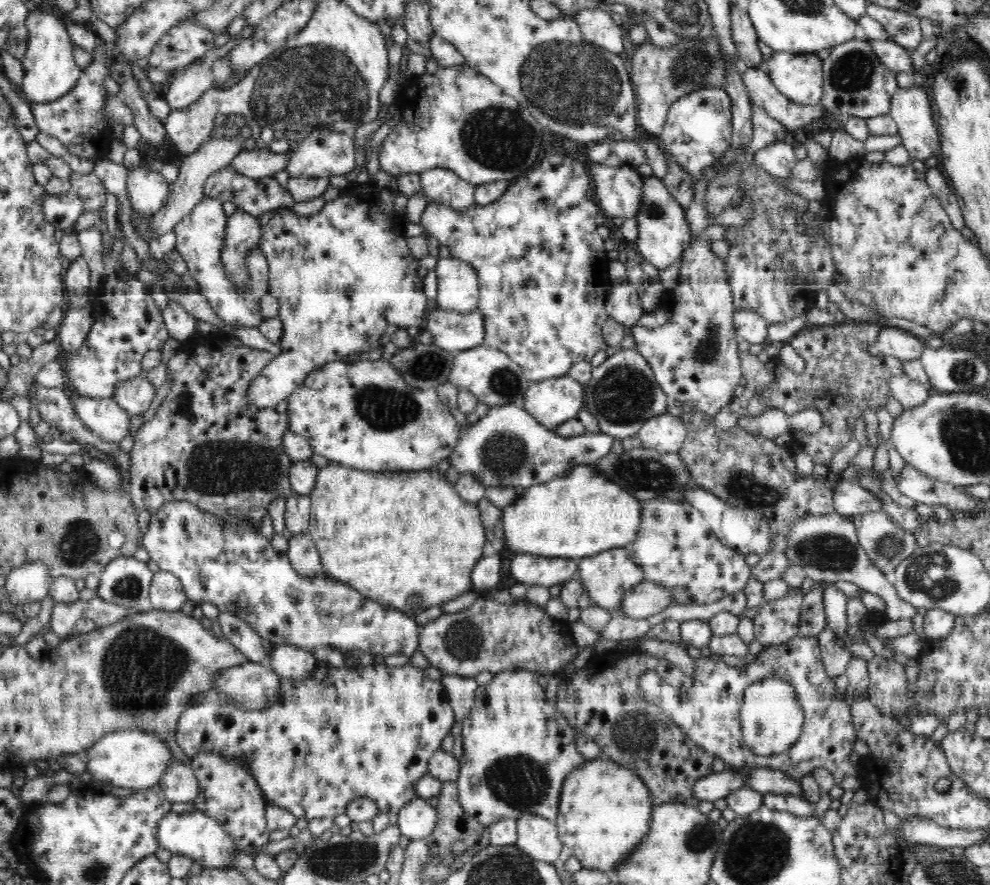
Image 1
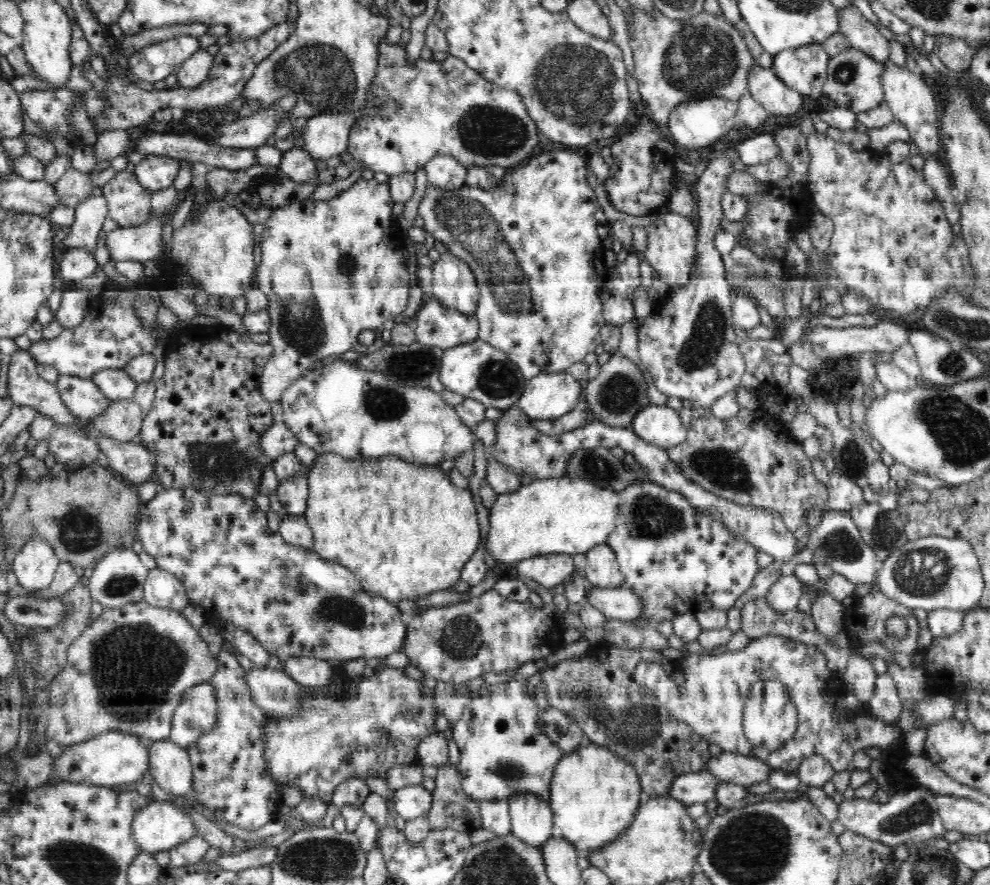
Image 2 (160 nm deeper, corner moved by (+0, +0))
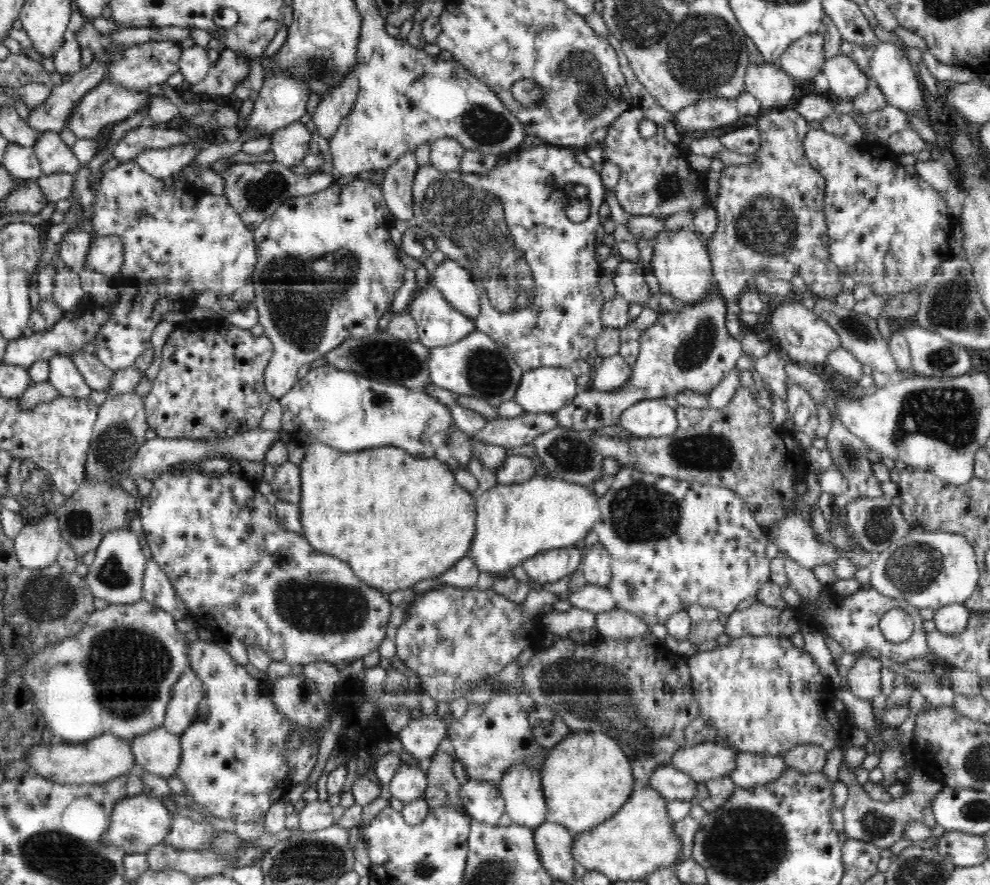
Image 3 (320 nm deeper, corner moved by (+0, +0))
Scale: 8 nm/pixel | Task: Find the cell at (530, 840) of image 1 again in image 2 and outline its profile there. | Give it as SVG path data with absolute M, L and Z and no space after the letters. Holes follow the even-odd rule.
M534 794L508 797L511 833L528 846L541 849L553 837L553 815L549 802Z

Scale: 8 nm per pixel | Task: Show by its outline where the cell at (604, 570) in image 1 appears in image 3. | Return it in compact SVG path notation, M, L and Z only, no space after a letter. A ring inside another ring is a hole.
M600 541L591 546L583 557L584 562L580 568L588 584L604 587L606 583L610 582L610 578L612 578L611 556Z

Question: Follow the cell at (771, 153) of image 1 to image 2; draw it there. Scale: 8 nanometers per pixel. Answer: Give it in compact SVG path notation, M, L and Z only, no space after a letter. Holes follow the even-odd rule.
M761 133L752 137L735 141L737 156L746 165L764 164L778 156L779 148L774 137L769 133Z

